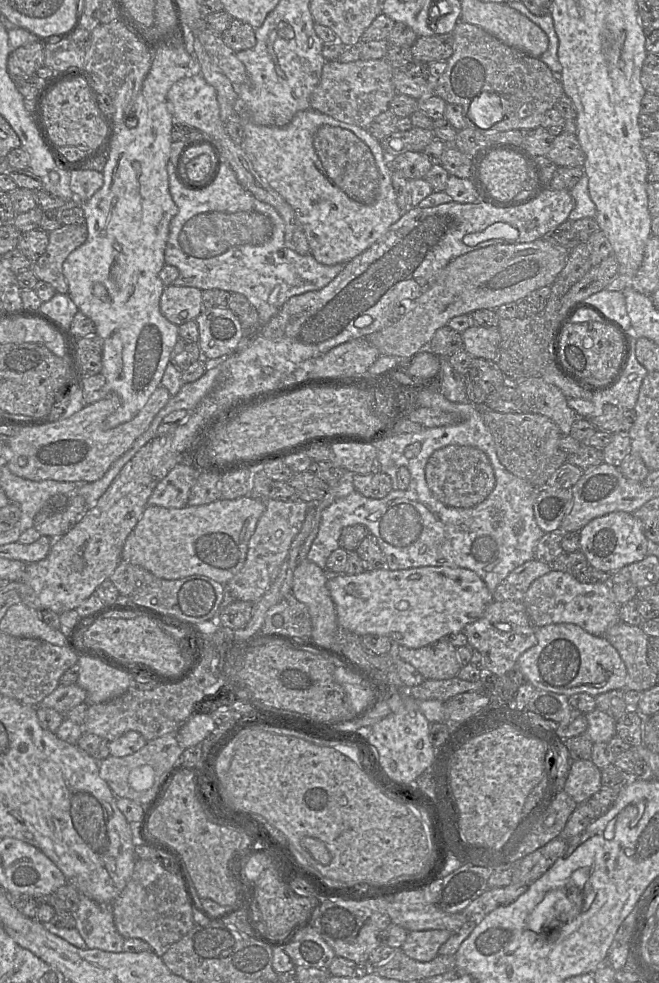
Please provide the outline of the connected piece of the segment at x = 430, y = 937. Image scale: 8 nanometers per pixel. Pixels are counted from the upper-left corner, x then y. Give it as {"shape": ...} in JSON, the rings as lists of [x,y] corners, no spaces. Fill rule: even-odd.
{"shape":[[[448,930],[410,931],[401,951],[413,960],[429,962],[438,955],[439,948],[451,934]]]}

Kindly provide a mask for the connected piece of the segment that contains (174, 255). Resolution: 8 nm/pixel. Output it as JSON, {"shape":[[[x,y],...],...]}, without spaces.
{"shape":[[[168,161],[167,171],[169,191],[178,212],[170,223],[164,254],[165,264],[179,270],[179,276],[172,285],[242,294],[256,309],[262,328],[289,298],[322,289],[343,270],[345,264],[324,265],[317,262],[312,254],[299,255],[287,248],[282,217],[271,205],[258,200],[245,189],[227,162],[220,163],[213,183],[202,190],[190,190],[182,186],[174,173],[175,163]]]}

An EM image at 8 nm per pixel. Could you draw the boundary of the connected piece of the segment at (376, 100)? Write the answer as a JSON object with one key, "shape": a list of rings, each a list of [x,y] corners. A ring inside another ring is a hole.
{"shape":[[[359,59],[348,63],[326,61],[320,81],[311,95],[310,108],[366,129],[378,115],[389,109],[391,100],[397,94],[393,84],[394,71],[385,59]]]}

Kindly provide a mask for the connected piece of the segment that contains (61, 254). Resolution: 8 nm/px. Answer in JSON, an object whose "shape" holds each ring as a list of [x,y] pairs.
{"shape":[[[86,221],[61,225],[48,232],[47,248],[33,261],[31,267],[38,280],[49,283],[57,293],[68,294],[69,286],[63,274],[63,264],[71,252],[85,243],[87,237]]]}

